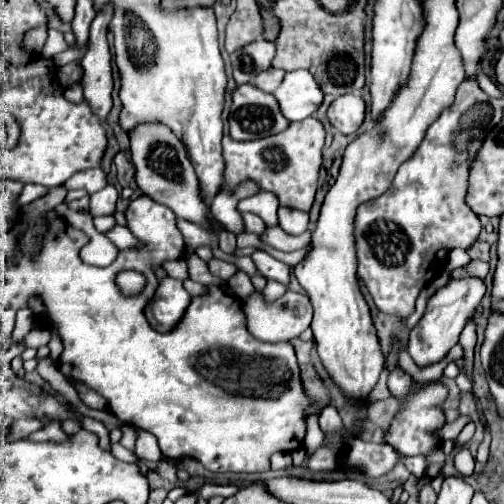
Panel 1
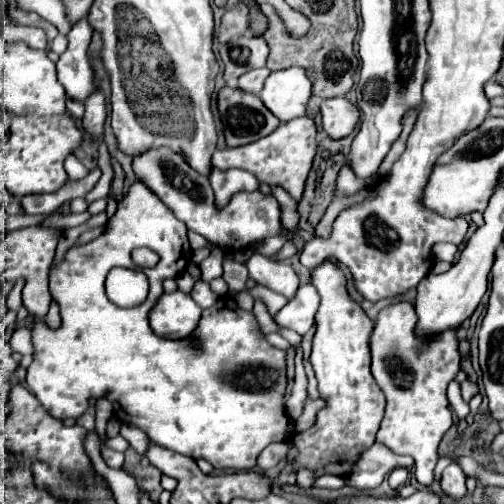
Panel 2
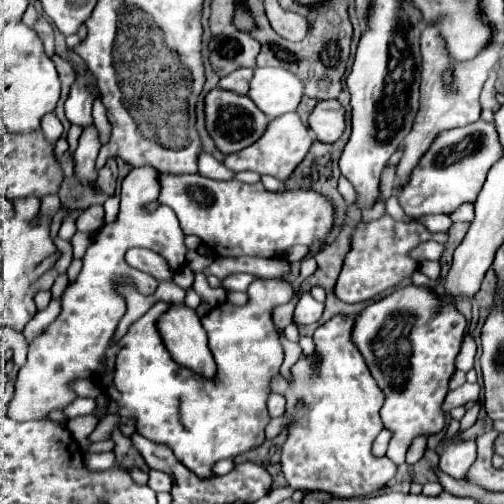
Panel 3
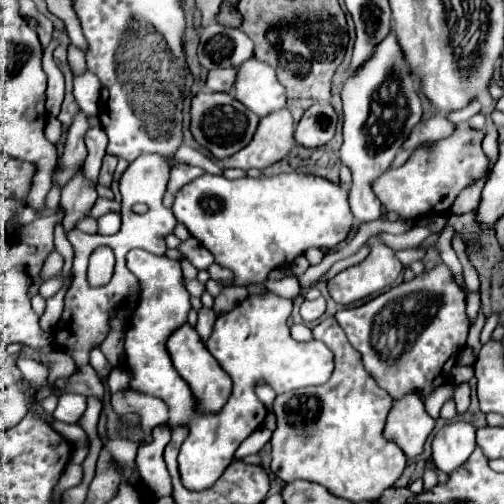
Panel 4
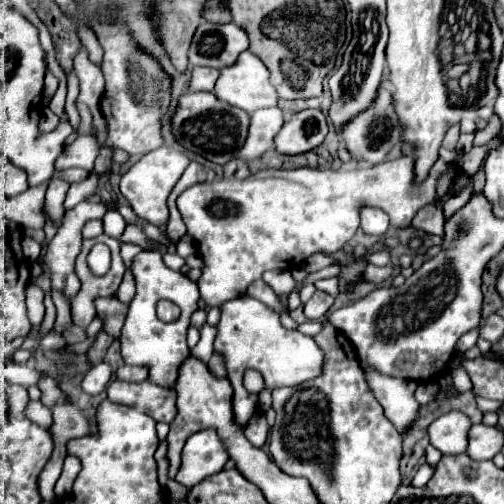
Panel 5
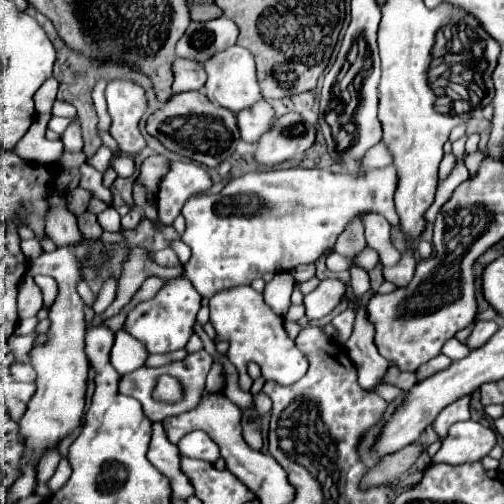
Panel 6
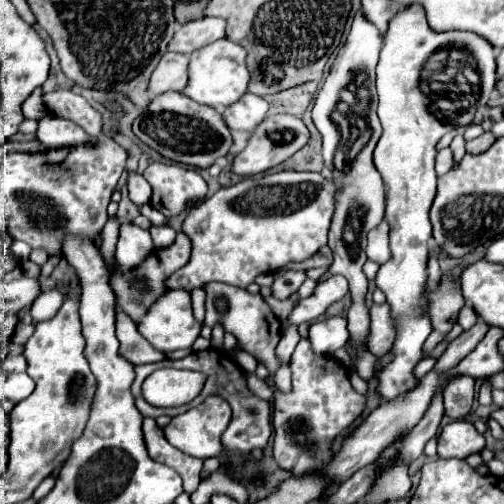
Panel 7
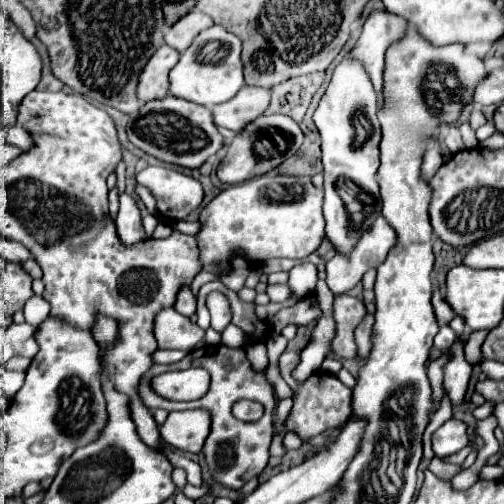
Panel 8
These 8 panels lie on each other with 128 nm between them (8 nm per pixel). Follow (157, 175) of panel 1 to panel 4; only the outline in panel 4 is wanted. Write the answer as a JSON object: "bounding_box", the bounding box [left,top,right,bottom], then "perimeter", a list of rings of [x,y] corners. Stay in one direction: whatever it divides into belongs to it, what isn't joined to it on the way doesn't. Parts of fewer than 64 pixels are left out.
{"bounding_box":[172,172,354,286],"perimeter":[[[296,172],[238,180],[202,174],[176,192],[172,212],[178,222],[184,224],[188,232],[214,254],[220,266],[230,268],[236,274],[236,284],[240,286],[262,282],[270,270],[290,264],[308,248],[334,248],[346,240],[354,220],[348,206],[348,192],[340,184],[332,184],[320,176],[306,176]]]}

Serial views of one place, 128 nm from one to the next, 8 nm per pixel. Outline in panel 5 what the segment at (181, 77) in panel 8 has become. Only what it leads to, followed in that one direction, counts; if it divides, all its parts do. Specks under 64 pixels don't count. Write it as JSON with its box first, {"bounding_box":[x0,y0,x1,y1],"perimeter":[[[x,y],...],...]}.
{"bounding_box":[214,50,278,114],"perimeter":[[[250,50],[242,52],[234,66],[220,70],[214,94],[248,114],[278,104],[268,68]]]}

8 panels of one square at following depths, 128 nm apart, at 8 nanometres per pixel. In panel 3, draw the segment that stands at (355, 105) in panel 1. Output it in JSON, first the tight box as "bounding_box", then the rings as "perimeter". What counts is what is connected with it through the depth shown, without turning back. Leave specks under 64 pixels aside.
{"bounding_box":[310,100,346,142],"perimeter":[[[338,100],[318,102],[310,114],[310,130],[320,142],[336,142],[346,128],[346,110]]]}

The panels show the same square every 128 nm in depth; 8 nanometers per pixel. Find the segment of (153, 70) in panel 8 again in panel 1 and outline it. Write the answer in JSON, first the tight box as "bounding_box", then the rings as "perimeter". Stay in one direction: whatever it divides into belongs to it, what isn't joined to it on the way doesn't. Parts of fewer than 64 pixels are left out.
{"bounding_box":[256,68,284,92],"perimeter":[[[268,68],[268,70],[264,70],[264,72],[260,72],[258,74],[258,78],[256,78],[256,86],[260,88],[260,90],[264,90],[264,92],[274,92],[278,86],[280,86],[280,80],[284,80],[284,70],[274,70],[274,68]]]}

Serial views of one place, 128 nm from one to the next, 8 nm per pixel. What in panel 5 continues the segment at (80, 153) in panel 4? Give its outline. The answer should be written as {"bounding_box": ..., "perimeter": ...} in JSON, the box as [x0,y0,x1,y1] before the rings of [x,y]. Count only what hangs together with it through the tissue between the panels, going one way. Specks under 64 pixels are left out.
{"bounding_box":[44,176,70,226],"perimeter":[[[54,176],[48,182],[48,190],[46,190],[46,206],[44,210],[50,214],[50,218],[54,220],[56,226],[60,226],[62,222],[62,212],[64,212],[64,198],[68,192],[70,184],[58,176]]]}

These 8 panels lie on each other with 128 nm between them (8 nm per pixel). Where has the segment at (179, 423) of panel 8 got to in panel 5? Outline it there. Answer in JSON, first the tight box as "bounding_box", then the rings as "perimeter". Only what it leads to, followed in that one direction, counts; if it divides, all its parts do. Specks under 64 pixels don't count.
{"bounding_box":[176,428,228,488],"perimeter":[[[214,428],[200,430],[186,440],[182,452],[182,466],[176,474],[180,484],[194,488],[208,476],[220,472],[228,462],[228,452]]]}

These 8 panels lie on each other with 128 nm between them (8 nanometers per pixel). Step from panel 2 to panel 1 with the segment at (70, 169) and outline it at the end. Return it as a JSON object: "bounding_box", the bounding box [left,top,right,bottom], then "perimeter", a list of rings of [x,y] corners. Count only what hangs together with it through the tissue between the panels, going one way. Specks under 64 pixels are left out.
{"bounding_box":[64,168,108,194],"perimeter":[[[92,168],[92,170],[82,170],[78,174],[74,174],[66,184],[64,184],[68,190],[74,190],[74,188],[84,188],[88,190],[88,194],[94,194],[98,190],[102,190],[104,186],[108,186],[108,176],[104,170],[100,168]]]}

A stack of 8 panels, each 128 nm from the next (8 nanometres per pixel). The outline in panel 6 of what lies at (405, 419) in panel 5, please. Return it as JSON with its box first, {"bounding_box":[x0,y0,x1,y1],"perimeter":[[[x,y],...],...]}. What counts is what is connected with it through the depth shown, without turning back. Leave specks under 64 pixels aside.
{"bounding_box":[344,308,388,392],"perimeter":[[[356,308],[356,322],[350,340],[344,344],[352,362],[358,368],[358,382],[364,390],[372,392],[376,386],[384,384],[388,372],[388,360],[384,360],[374,346],[372,324],[366,320],[364,308]]]}

